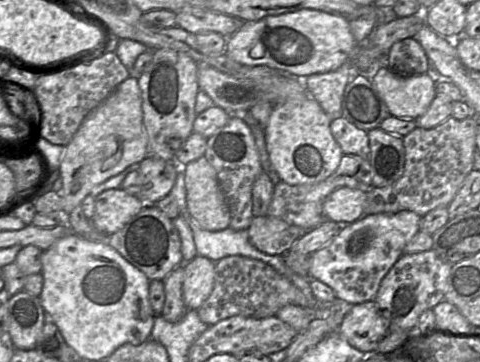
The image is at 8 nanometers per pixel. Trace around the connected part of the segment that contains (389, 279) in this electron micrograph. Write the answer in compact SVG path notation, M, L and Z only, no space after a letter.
M433 249L414 254L402 254L400 256L382 279L375 297L375 302L382 314L390 320L391 329L410 331L406 337L412 335L420 315L427 309L433 309L444 300L451 267L452 264L442 259Z

